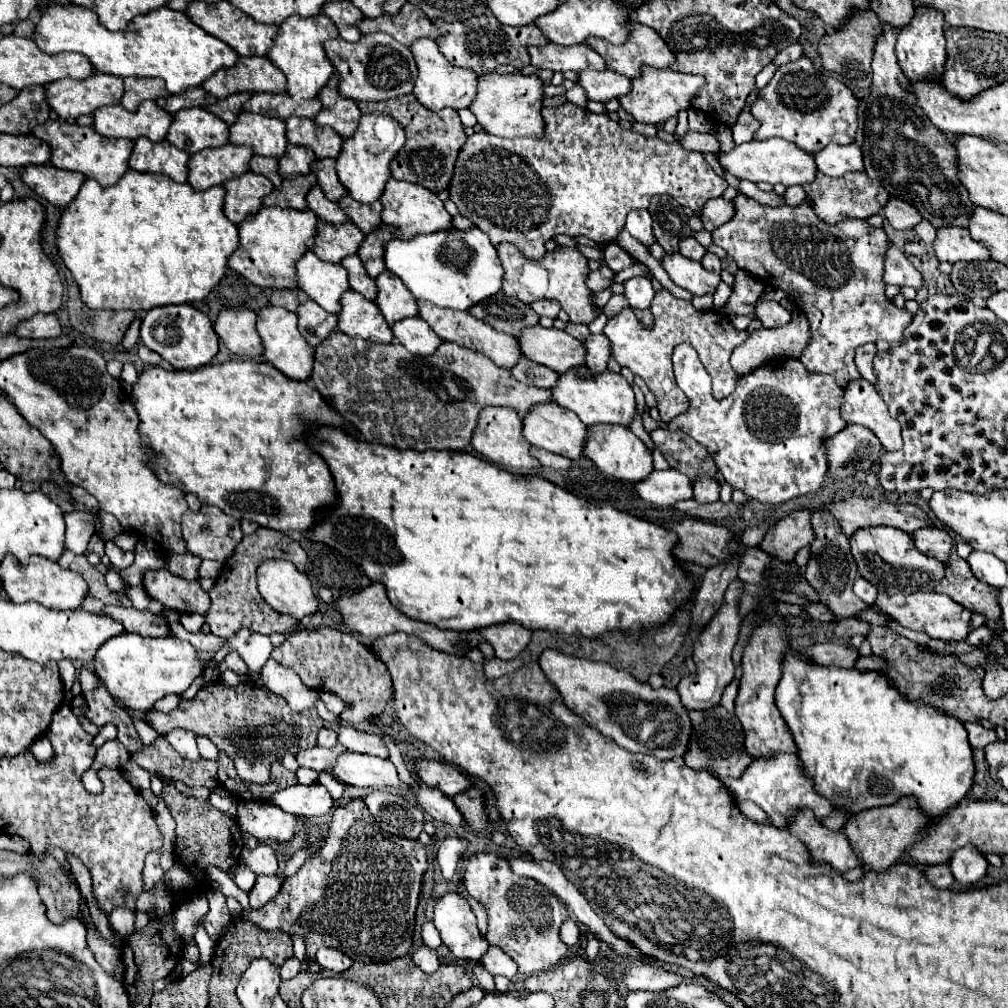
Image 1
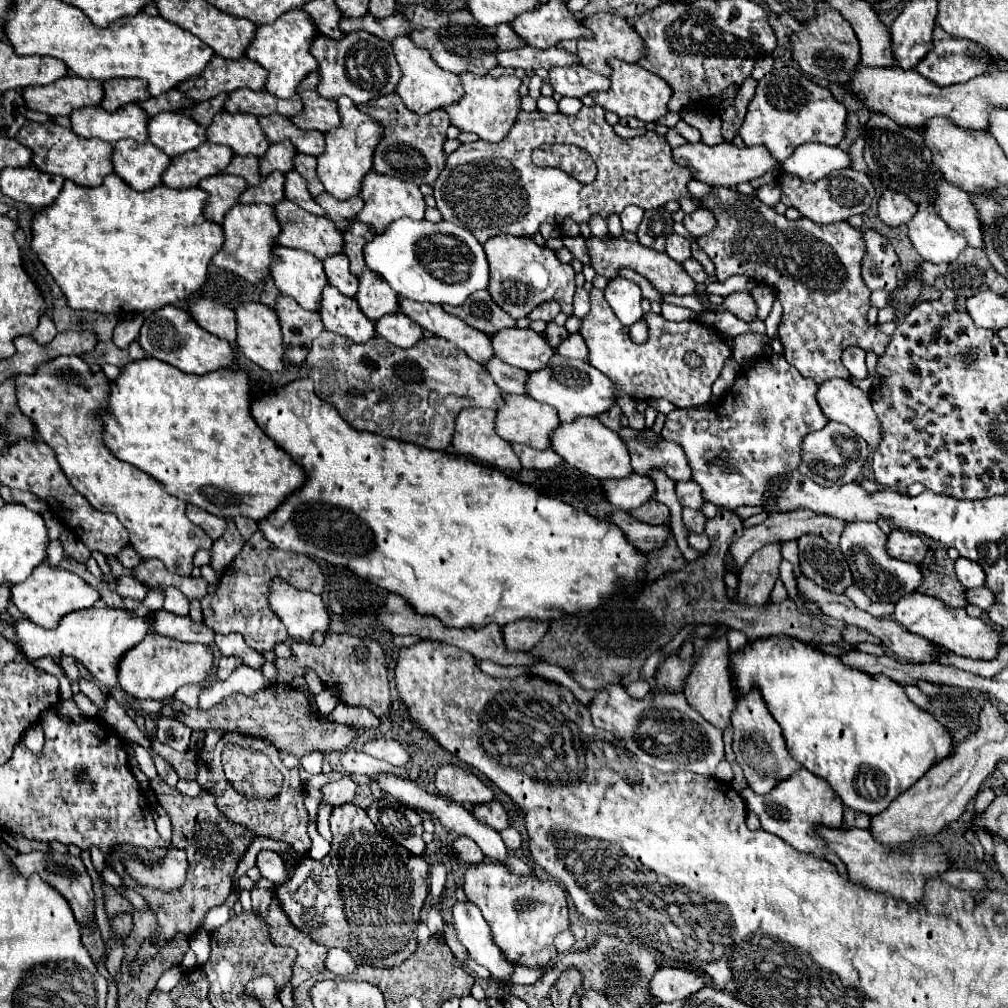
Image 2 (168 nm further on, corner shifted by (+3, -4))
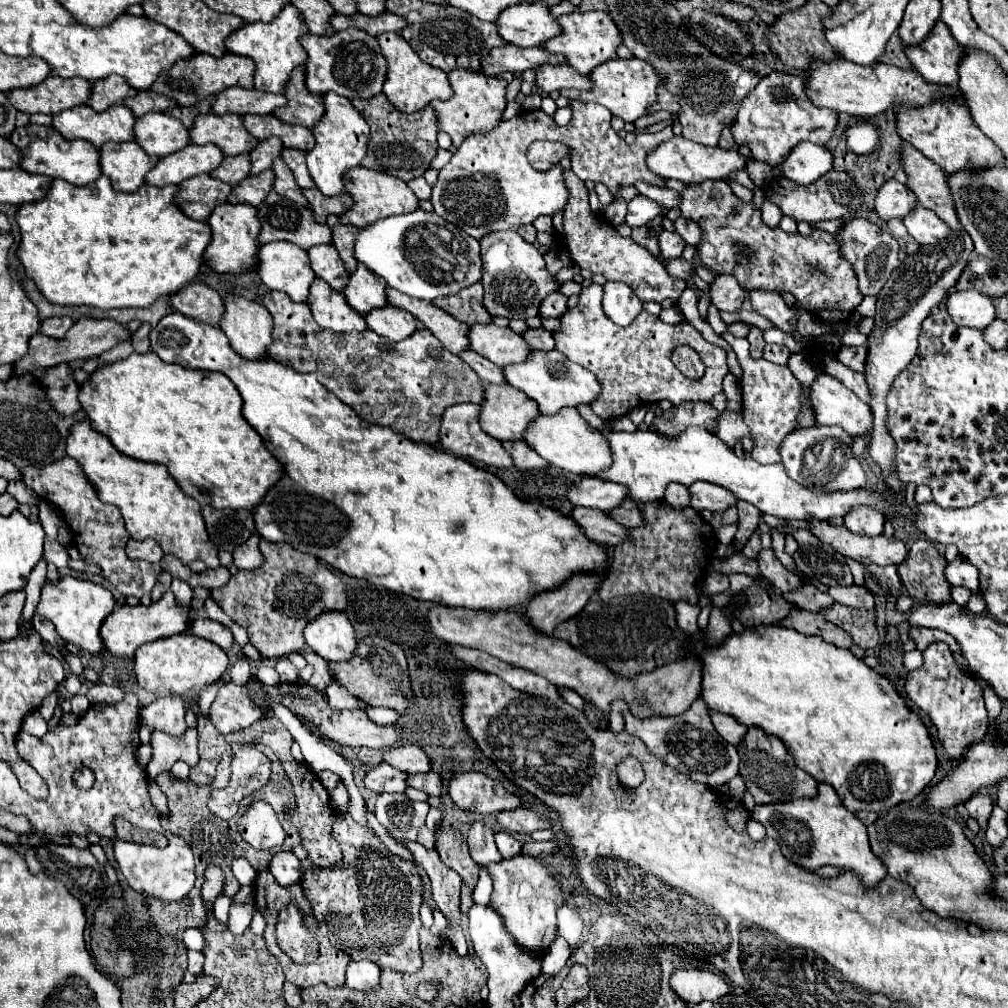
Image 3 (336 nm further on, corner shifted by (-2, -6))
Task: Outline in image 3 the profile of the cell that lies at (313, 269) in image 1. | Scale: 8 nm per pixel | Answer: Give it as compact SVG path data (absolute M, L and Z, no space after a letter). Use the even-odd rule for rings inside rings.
M290 242L262 244L256 272L270 290L282 290L294 302L306 302L310 282L316 278L306 252Z

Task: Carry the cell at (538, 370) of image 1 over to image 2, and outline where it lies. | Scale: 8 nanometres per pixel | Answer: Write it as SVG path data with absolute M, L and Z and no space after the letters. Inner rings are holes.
M499 358L489 360L485 364L485 368L493 376L493 380L497 380L497 386L503 392L509 392L509 394L525 394L529 372L525 372L521 368L515 368L515 366L509 366L503 360L499 360Z

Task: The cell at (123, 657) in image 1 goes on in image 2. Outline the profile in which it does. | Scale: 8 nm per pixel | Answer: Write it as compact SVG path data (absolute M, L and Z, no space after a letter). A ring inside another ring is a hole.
M147 634L137 646L125 652L117 666L119 686L137 700L165 700L185 684L203 682L213 670L213 650L205 644L181 644L179 640Z

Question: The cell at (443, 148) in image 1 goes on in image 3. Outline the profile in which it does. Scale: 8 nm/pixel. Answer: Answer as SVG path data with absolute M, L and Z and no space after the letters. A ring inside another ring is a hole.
M376 94L374 98L356 98L352 100L352 106L364 116L364 120L370 126L370 140L368 140L368 152L362 160L362 166L386 172L390 176L396 176L404 182L422 176L436 154L436 134L438 134L438 122L434 122L434 110L430 106L404 114L398 108L394 108L384 94Z

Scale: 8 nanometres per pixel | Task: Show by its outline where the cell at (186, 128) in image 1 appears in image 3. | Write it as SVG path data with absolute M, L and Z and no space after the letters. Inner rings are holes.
M150 112L142 118L136 118L134 124L134 142L150 156L164 158L176 150L190 144L188 128L164 112Z

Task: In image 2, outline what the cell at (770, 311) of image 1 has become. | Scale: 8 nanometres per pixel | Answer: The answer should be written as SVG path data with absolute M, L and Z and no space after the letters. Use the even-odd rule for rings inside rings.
M733 292L725 298L723 306L735 314L737 318L745 320L745 322L755 322L757 320L757 304L751 298L749 292Z

